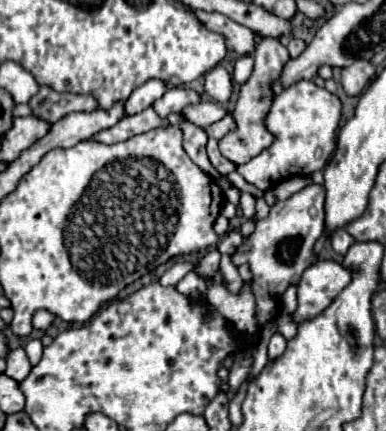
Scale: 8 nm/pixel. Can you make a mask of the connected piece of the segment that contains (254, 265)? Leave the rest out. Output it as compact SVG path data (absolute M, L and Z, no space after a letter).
M308 184L300 192L292 194L288 200L278 200L270 214L256 222L254 234L248 238L246 244L238 248L238 252L232 256L232 262L236 266L248 264L254 276L254 294L256 294L256 314L260 326L274 318L278 312L278 304L272 298L272 294L280 296L290 284L298 284L302 272L316 262L316 256L312 254L314 242L324 232L324 196L326 190L320 184Z

